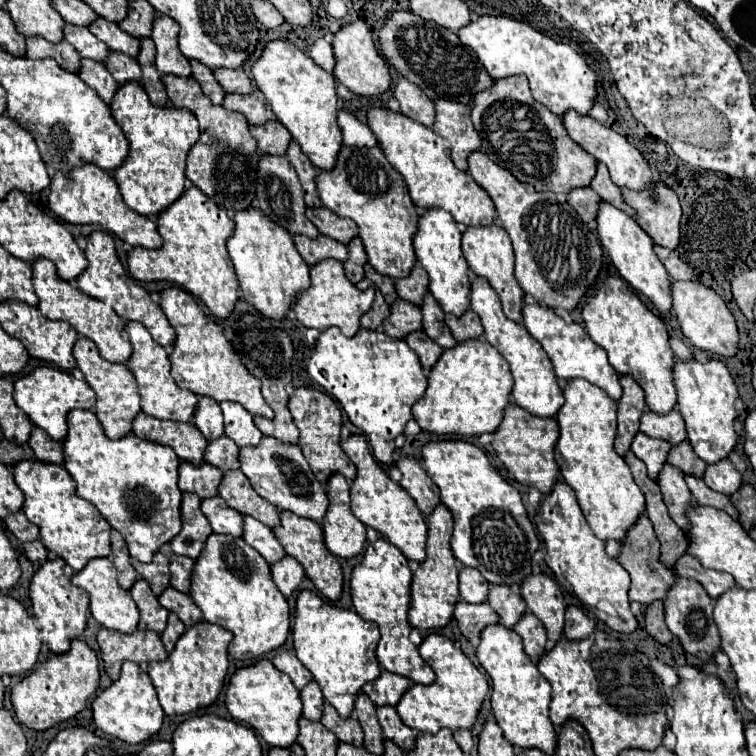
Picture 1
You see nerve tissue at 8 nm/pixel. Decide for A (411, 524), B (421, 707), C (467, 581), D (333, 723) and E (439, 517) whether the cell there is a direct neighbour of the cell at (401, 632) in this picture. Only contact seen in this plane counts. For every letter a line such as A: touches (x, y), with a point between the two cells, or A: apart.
A: touches (396, 546)
B: touches (428, 665)
C: apart
D: apart
E: touches (409, 601)

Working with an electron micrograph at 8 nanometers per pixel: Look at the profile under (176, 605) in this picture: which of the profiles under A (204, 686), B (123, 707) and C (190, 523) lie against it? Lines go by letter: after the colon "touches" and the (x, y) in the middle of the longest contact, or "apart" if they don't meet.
A: touches (194, 623)
B: apart
C: apart

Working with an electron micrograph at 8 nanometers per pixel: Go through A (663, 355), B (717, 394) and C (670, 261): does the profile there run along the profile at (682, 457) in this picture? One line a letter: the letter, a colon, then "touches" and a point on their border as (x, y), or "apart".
A: apart
B: touches (696, 453)
C: apart

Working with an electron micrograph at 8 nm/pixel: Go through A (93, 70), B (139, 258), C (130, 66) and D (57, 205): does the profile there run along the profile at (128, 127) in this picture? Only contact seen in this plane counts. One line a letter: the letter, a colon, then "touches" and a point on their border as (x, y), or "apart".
A: touches (113, 94)
B: touches (171, 203)
C: touches (130, 80)
D: touches (124, 201)

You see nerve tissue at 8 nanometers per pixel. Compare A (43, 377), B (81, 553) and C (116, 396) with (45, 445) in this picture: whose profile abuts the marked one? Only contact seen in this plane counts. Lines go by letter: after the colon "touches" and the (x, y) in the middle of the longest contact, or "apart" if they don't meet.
A: touches (47, 433)
B: touches (47, 461)
C: apart

